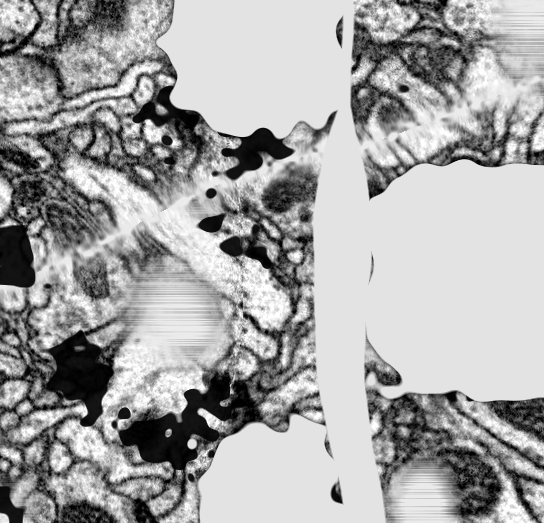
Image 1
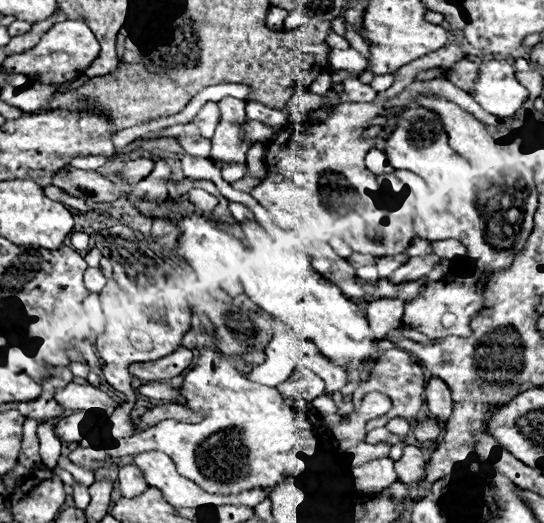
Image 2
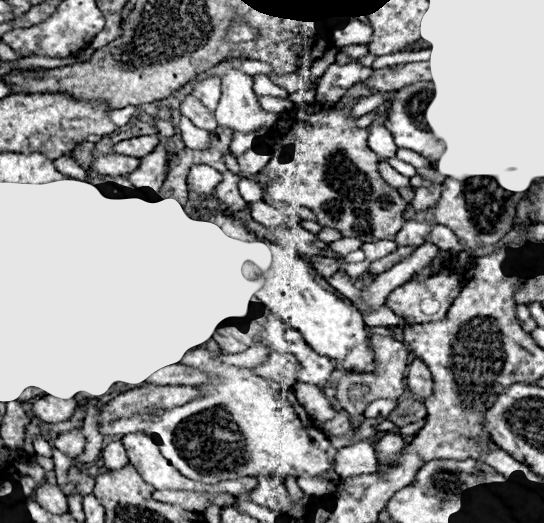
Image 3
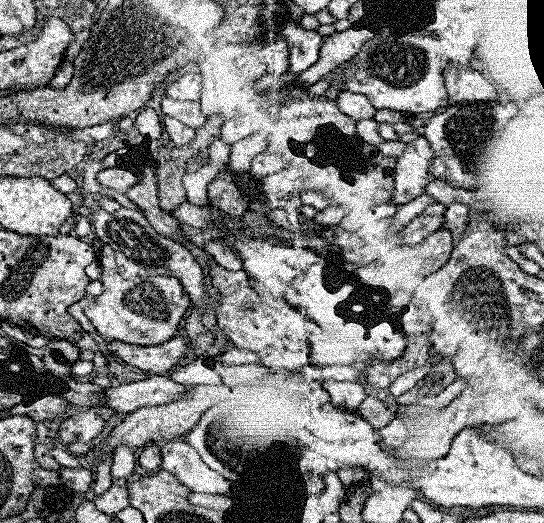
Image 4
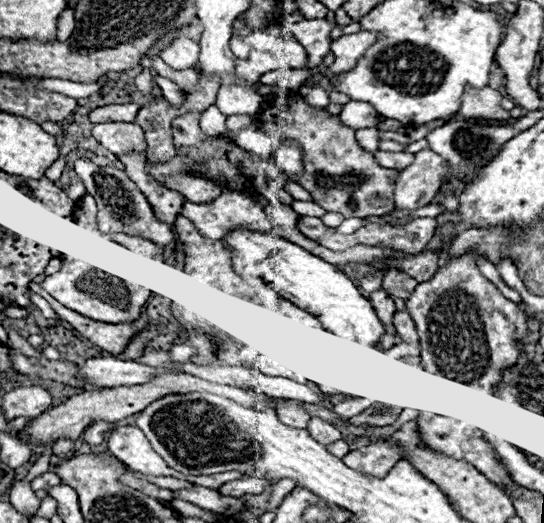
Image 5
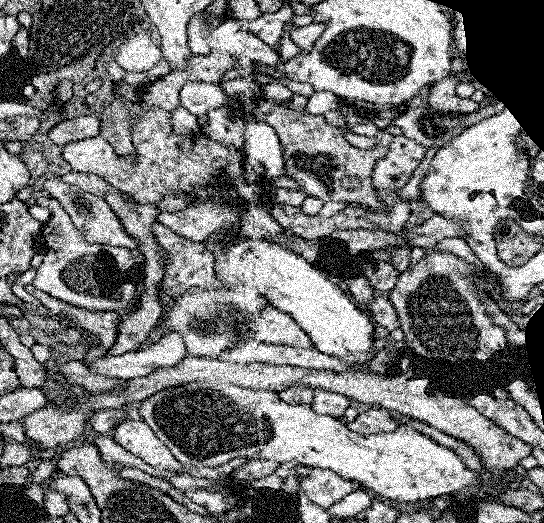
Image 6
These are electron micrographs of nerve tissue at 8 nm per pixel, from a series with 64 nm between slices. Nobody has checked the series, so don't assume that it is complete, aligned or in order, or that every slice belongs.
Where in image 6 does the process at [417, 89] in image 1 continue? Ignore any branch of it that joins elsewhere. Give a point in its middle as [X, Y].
[442, 97]

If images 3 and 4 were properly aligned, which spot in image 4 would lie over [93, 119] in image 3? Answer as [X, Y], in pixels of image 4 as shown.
[80, 135]

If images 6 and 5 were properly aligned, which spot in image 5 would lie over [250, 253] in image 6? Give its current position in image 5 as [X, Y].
[271, 253]

